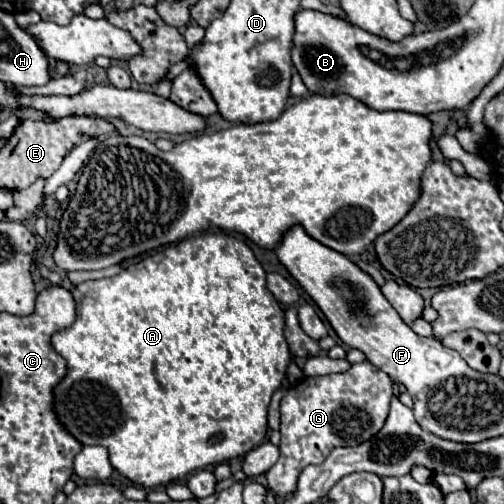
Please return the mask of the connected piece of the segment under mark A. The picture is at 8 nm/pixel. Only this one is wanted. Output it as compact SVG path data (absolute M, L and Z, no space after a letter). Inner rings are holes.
M219 231L219 233L199 233L199 235L191 235L175 245L167 245L163 249L157 249L157 251L151 251L147 253L139 263L133 263L129 265L125 271L121 271L119 275L115 277L105 277L105 279L97 279L97 281L85 281L81 285L77 285L77 291L79 291L79 303L77 303L77 321L67 327L67 329L61 329L57 333L53 333L51 337L51 345L53 349L63 355L63 359L67 361L67 375L53 387L53 411L59 419L59 423L81 443L81 445L103 445L107 451L109 451L109 461L111 465L127 479L131 479L135 485L139 487L159 487L159 485L169 485L173 481L181 481L185 479L187 475L191 475L193 471L199 471L199 469L205 469L207 465L215 465L215 463L223 463L227 459L233 459L233 457L241 457L245 453L249 453L253 447L257 447L265 435L267 435L267 407L269 407L269 401L271 401L271 395L283 385L283 379L285 379L285 371L287 371L287 365L289 365L289 349L287 349L287 341L283 337L283 327L285 327L285 313L283 309L279 307L279 303L275 301L275 297L271 295L271 291L267 289L265 285L265 271L263 267L259 265L259 261L255 259L253 251L243 243L243 241L237 241L233 237L229 237L227 233Z

